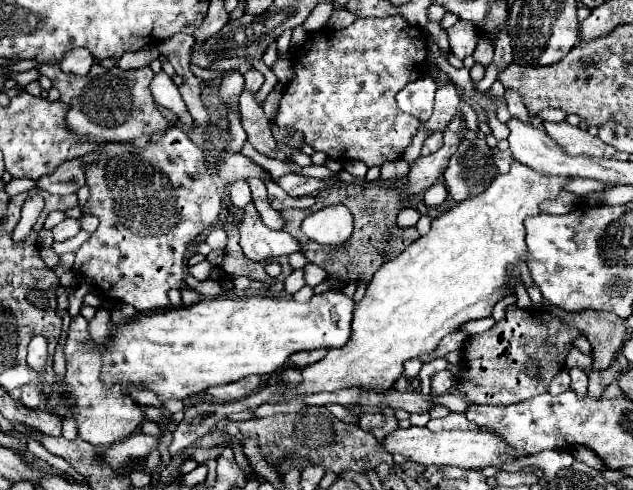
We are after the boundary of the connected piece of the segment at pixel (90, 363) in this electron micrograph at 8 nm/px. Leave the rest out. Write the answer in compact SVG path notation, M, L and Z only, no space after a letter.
M77 314L71 320L69 332L67 332L67 342L63 348L65 360L67 360L67 374L65 374L65 384L67 392L73 398L73 418L77 422L79 438L93 446L111 446L115 442L125 440L137 428L145 422L145 412L143 408L133 402L127 396L117 396L117 392L105 392L105 386L99 380L101 372L101 354L99 352L81 352L81 346L91 342L91 336L87 332L87 320Z

